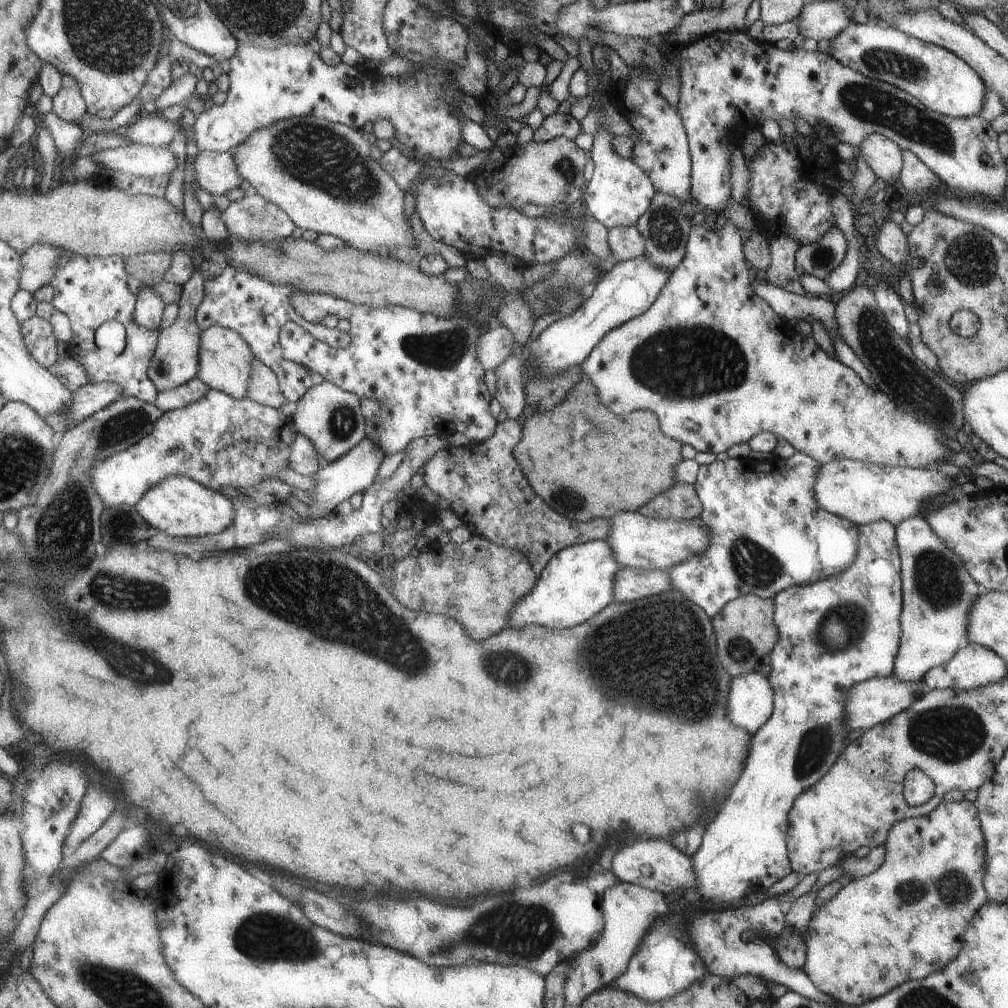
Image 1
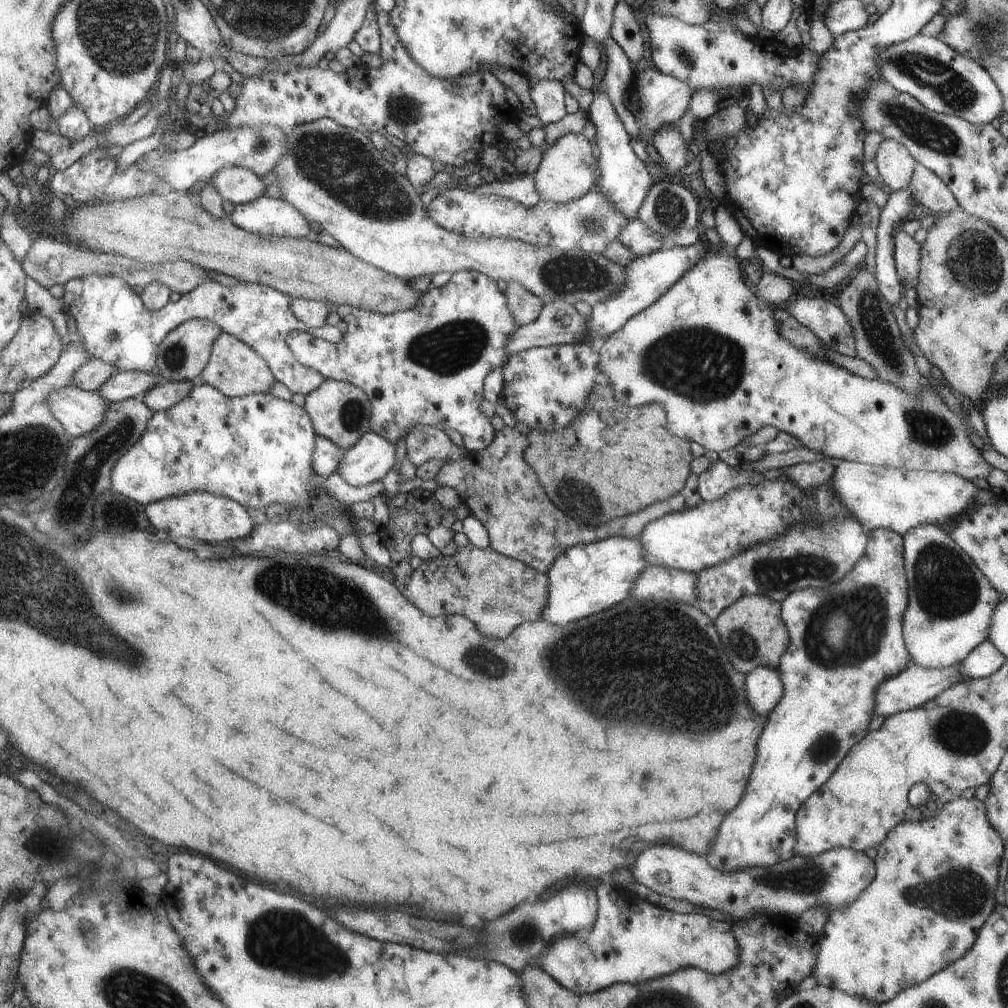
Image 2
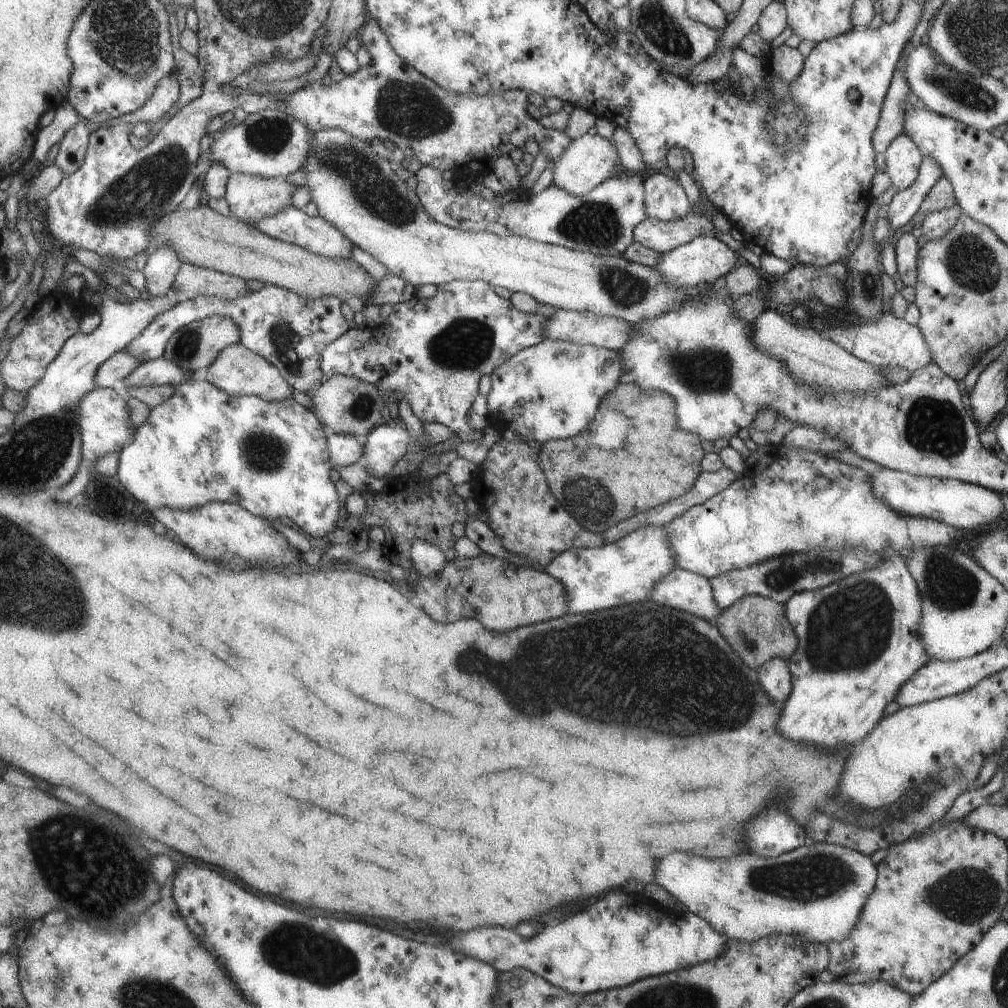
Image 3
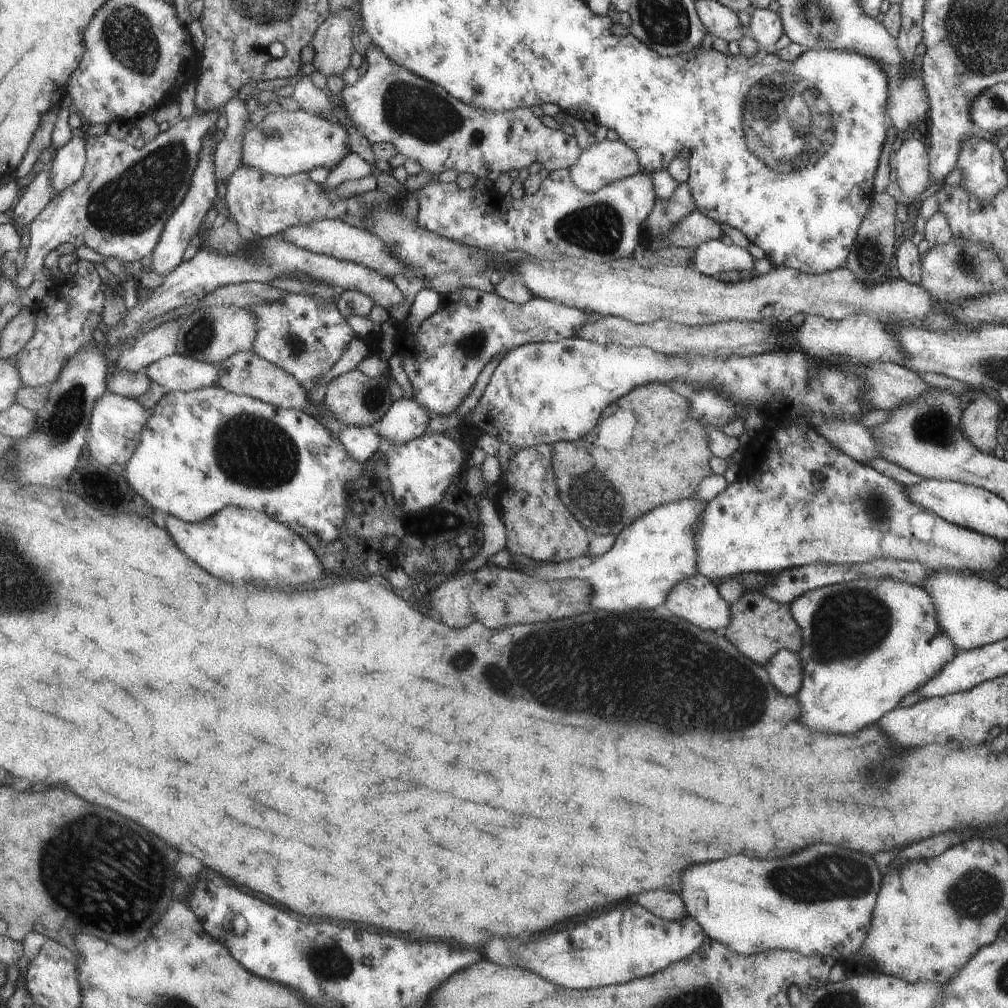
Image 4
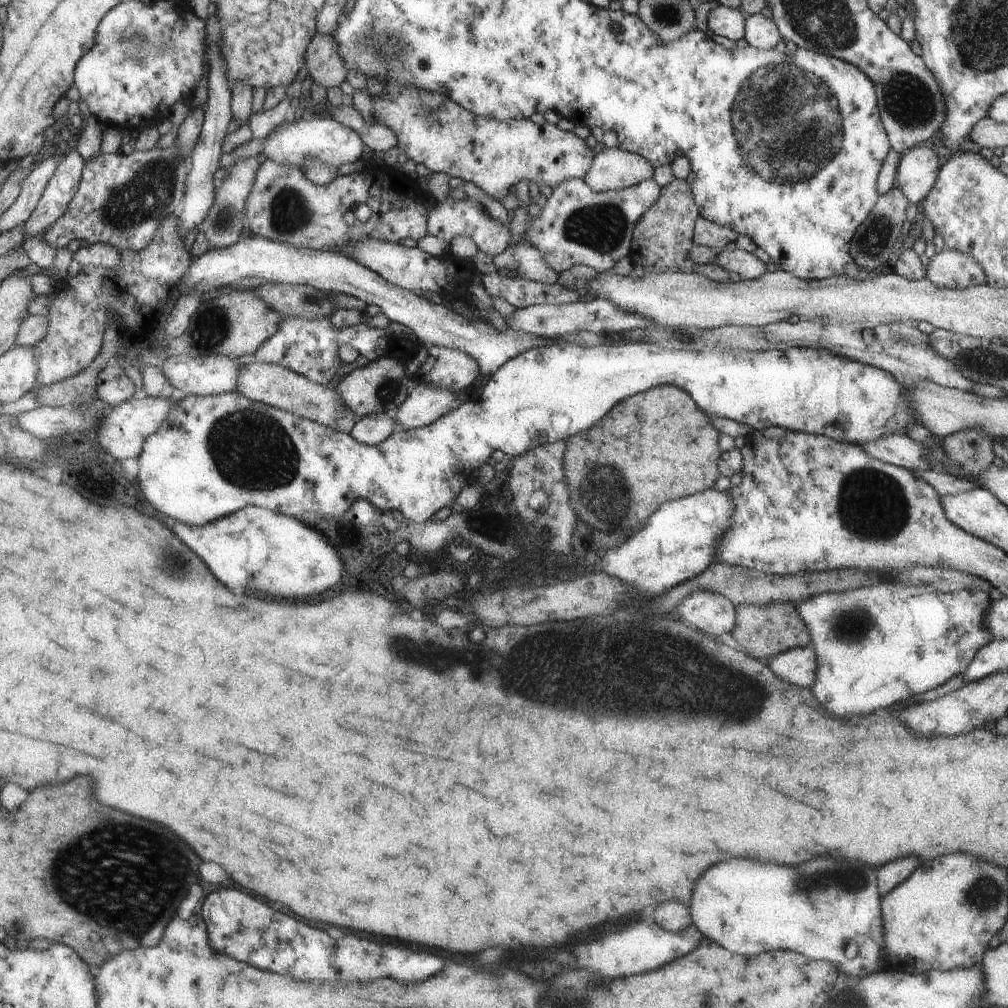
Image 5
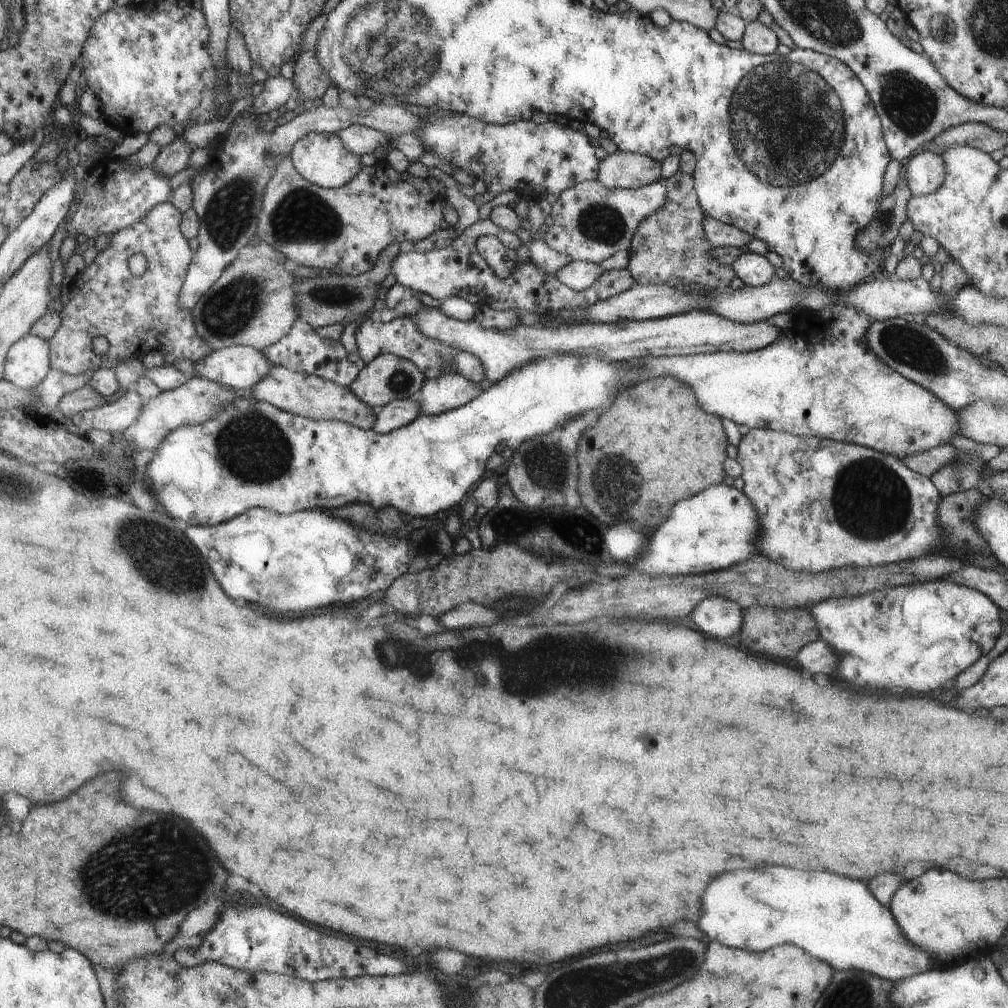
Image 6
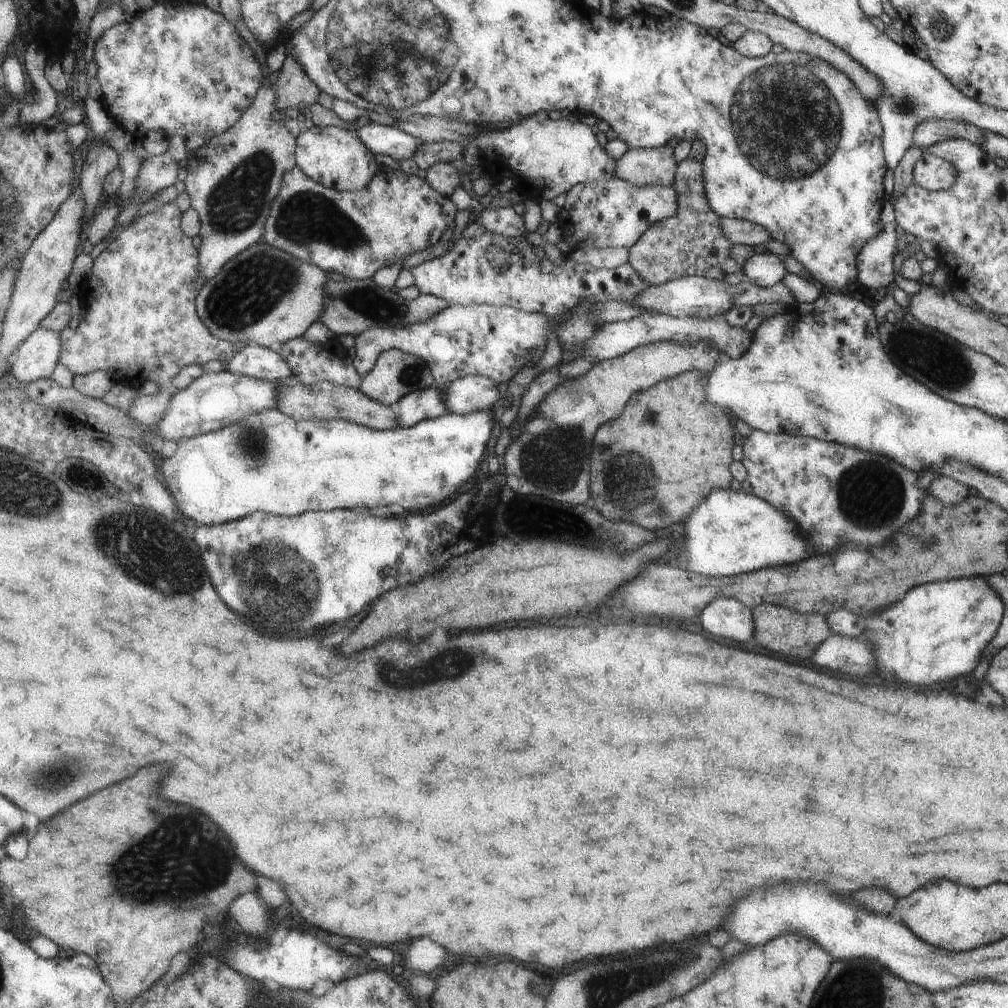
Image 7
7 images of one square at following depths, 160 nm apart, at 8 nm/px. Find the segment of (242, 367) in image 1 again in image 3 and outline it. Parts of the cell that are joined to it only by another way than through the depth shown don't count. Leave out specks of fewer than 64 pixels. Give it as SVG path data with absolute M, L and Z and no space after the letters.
M240 342L223 348L213 360L206 374L207 381L229 396L255 395L268 401L282 401L291 397L292 385L280 375L280 371L259 354L251 352Z

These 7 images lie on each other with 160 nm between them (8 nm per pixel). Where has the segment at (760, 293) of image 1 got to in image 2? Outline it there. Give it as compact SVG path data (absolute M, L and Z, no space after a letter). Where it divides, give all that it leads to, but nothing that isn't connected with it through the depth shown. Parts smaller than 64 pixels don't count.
M794 296L787 306L790 316L816 333L828 350L856 356L851 325L838 306L817 296Z

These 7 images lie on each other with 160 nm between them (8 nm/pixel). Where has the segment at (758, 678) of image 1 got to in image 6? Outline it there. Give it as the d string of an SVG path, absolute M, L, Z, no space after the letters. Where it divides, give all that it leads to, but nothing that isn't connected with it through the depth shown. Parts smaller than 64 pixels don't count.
M815 640L813 643L805 644L796 656L793 656L797 666L801 666L803 670L807 670L809 674L827 674L831 676L837 668L837 658L833 654L833 650L823 640Z

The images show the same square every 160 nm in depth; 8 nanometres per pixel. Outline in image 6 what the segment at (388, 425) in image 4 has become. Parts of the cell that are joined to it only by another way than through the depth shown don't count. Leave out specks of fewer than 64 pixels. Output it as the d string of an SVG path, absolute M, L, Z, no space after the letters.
M458 373L425 378L414 401L421 415L437 415L463 406L482 392L475 383Z

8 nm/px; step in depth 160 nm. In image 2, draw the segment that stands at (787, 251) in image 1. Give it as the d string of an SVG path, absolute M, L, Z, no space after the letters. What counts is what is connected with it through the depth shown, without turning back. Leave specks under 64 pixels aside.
M767 269L762 271L760 279L752 289L761 302L773 308L777 304L785 304L793 299L791 280L777 273L771 273Z

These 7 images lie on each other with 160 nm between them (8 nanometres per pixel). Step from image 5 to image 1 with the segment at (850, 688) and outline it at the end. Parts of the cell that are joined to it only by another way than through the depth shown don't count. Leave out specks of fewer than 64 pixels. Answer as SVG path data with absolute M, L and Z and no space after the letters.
M878 520L864 525L858 525L859 542L856 548L856 559L849 568L836 575L828 576L823 580L806 584L793 585L785 588L785 592L778 592L771 600L775 605L773 620L779 633L779 639L771 652L771 670L766 676L773 689L772 713L771 716L751 735L750 746L748 748L747 762L744 770L740 772L740 778L728 791L727 798L720 804L709 824L704 828L703 838L700 847L692 854L692 868L696 873L695 888L697 892L706 900L711 900L715 904L725 904L739 900L754 892L767 890L774 882L781 880L783 876L792 870L791 862L788 859L787 830L788 812L792 804L805 789L815 784L836 762L837 757L843 750L847 736L847 729L844 727L844 698L847 691L855 683L873 678L886 677L892 674L897 651L900 642L900 612L903 610L903 578L900 576L900 553L896 544L895 526L889 521Z

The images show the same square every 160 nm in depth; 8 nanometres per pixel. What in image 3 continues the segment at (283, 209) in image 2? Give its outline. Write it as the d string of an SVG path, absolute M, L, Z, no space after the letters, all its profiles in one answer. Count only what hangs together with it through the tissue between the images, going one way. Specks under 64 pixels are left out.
M291 205L285 207L283 211L278 212L273 217L265 217L264 219L258 220L256 223L253 221L251 225L267 236L292 245L297 245L307 252L324 257L350 259L351 249L355 247L352 241L329 221L326 221L319 215L316 217L309 217L303 213L303 210L296 209Z

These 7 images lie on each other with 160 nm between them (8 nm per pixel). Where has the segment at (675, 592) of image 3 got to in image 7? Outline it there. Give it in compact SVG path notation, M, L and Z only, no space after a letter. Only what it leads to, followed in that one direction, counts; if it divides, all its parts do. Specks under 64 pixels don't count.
M730 597L711 600L698 618L703 630L713 636L747 643L755 633L752 610Z

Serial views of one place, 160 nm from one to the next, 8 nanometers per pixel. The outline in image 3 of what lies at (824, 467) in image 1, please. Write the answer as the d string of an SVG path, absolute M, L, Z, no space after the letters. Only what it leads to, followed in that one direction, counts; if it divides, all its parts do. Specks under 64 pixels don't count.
M843 449L838 457L841 462L852 467L863 468L872 477L872 492L879 500L884 500L896 513L910 517L925 517L936 520L962 531L973 530L977 526L985 526L995 522L1001 516L1001 500L995 491L982 486L955 479L938 479L902 473L895 469L888 469L873 461L861 458L849 449Z

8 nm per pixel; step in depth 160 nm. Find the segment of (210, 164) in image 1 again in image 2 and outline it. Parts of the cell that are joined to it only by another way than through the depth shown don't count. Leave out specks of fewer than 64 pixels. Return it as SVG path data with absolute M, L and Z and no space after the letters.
M243 167L220 168L212 176L213 186L222 200L242 205L263 196L266 185L259 176Z

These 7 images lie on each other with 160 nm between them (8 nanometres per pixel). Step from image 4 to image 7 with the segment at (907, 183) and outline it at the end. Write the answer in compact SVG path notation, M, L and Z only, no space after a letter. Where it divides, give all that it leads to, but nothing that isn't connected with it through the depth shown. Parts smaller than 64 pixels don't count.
M923 151L912 171L913 183L926 191L939 191L956 183L956 170L948 161Z

